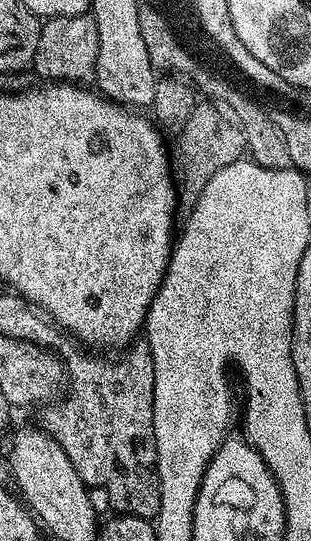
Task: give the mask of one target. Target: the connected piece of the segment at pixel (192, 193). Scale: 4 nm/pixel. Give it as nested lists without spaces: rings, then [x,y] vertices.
[[[205,99],[203,104],[193,108],[190,117],[180,129],[178,144],[174,146],[174,181],[178,202],[181,207],[190,208],[202,196],[202,188],[210,184],[210,179],[226,164],[234,164],[245,157],[244,148],[247,133],[226,121],[227,106],[215,99]]]

